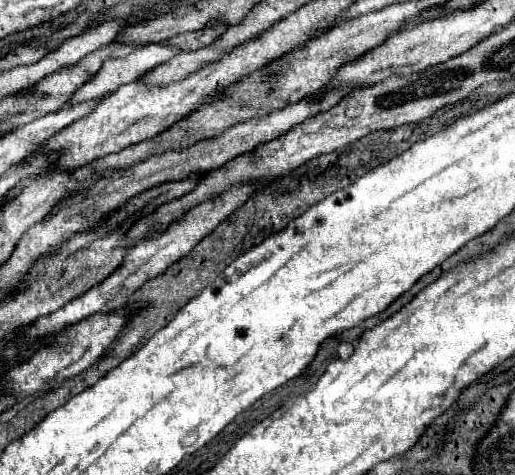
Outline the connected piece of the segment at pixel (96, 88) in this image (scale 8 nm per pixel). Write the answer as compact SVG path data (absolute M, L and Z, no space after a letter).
M148 44L122 60L106 60L102 70L88 84L84 84L80 92L74 92L74 96L70 98L70 104L106 96L118 90L120 86L138 80L142 72L152 70L154 66L170 60L170 56L174 54L178 54L174 52L174 48L162 48L162 44Z

